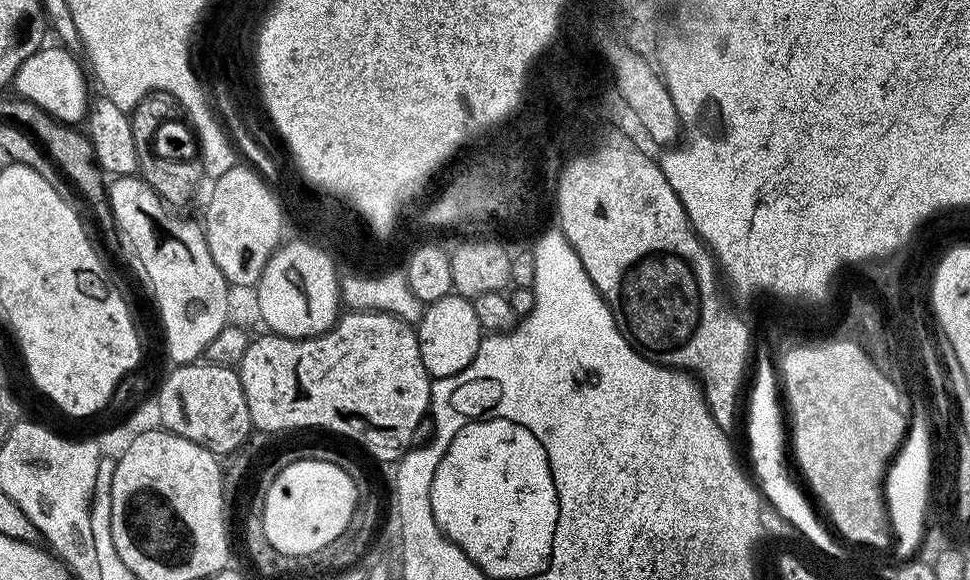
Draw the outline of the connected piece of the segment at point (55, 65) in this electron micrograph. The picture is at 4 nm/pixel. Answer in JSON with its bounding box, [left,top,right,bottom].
[13,46,88,126]

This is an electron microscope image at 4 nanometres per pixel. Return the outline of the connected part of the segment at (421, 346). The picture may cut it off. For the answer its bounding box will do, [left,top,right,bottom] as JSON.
[415,294,482,380]

